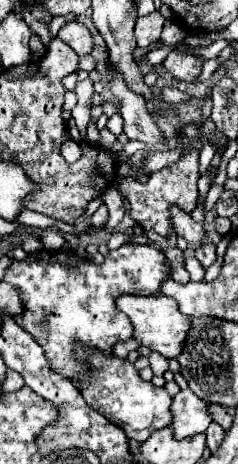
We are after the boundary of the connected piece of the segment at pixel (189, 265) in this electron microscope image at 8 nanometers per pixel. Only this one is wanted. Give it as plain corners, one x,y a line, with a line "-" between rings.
186,258
186,260
184,260
184,266
186,266
186,270
190,272
192,282
200,282
200,280
202,280
202,276
204,276
204,266
202,266
196,258

